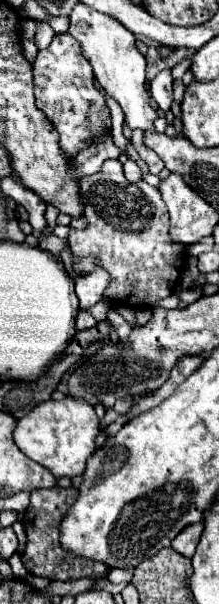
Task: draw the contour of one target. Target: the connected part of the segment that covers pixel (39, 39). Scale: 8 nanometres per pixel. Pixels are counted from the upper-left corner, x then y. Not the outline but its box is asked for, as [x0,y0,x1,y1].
[35,24,55,48]

